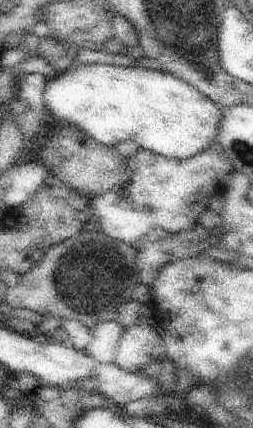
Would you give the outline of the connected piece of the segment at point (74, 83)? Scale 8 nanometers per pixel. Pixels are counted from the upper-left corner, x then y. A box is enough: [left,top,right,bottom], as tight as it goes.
[44,62,222,159]

